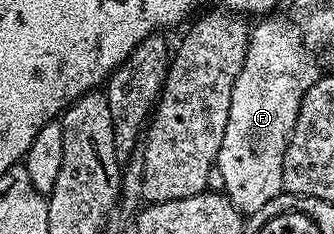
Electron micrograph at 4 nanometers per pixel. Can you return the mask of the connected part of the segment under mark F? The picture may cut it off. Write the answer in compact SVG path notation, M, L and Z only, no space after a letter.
M266 16L255 21L258 23L254 22L250 30L250 43L244 56L244 68L240 68L240 76L236 76L236 84L232 88L232 104L228 108L230 130L224 128L216 163L223 176L221 189L230 199L230 203L244 216L256 212L256 208L268 204L268 200L284 193L282 173L286 139L296 124L298 109L306 90L316 80L316 73L308 68L307 60L302 58L304 43L301 37L292 33L291 23L287 19L286 23L284 19L274 17L278 16Z

